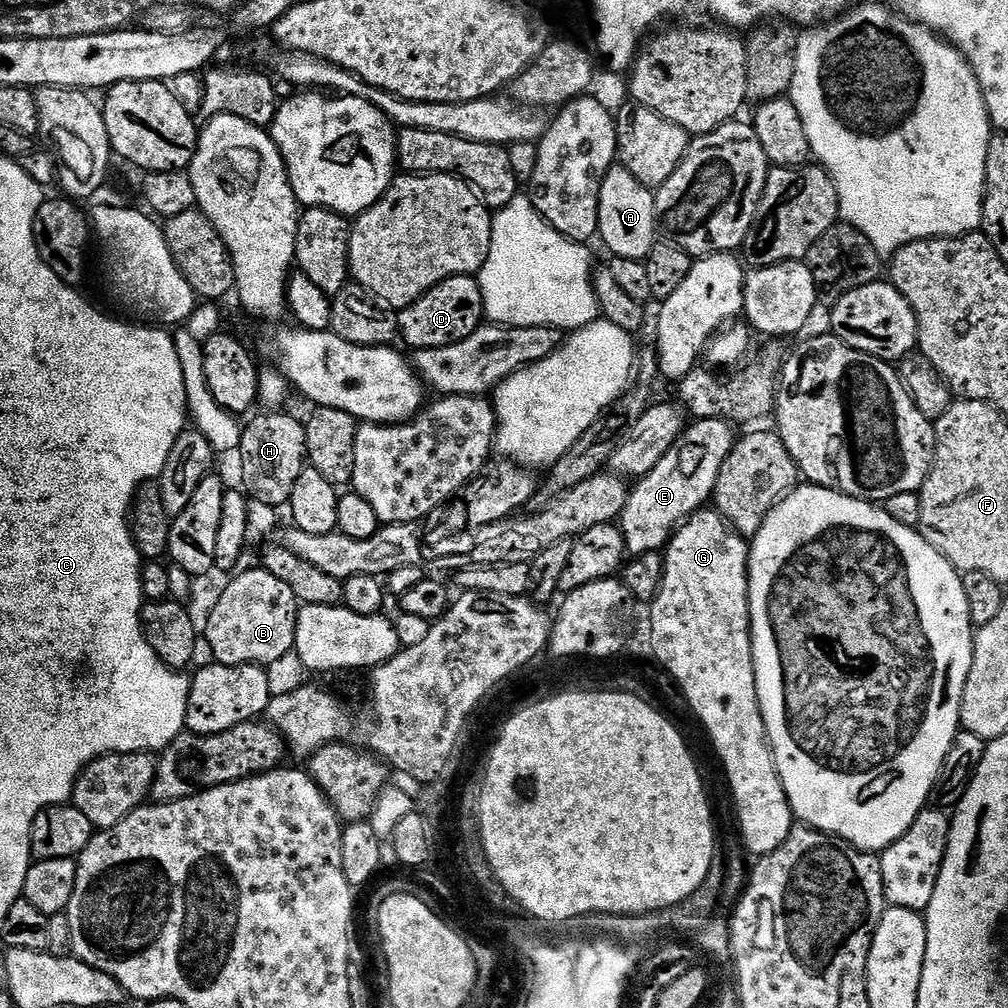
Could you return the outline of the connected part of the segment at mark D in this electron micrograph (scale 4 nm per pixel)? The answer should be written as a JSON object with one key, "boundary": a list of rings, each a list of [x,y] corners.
{"boundary":[[[455,276],[435,284],[419,300],[399,309],[395,317],[399,339],[404,339],[412,350],[442,348],[465,340],[471,332],[481,327],[484,315],[484,295],[476,276]]]}

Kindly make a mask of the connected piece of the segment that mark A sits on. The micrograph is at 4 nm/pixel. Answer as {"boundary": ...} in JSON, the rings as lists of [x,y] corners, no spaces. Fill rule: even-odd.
{"boundary":[[[620,166],[620,182],[616,184],[616,192],[600,192],[600,198],[616,198],[616,202],[598,202],[599,239],[604,239],[604,244],[613,252],[613,257],[647,261],[652,248],[658,243],[655,191],[638,182],[630,170]]]}

